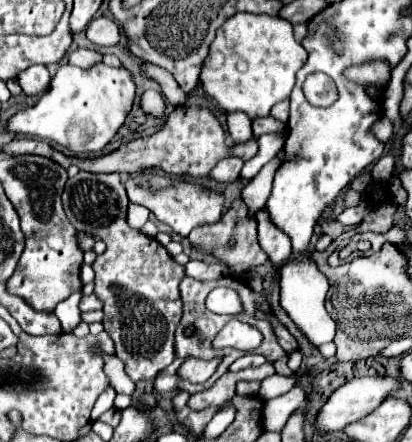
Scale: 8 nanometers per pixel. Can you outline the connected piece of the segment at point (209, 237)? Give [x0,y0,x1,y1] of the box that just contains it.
[188,198,268,274]

